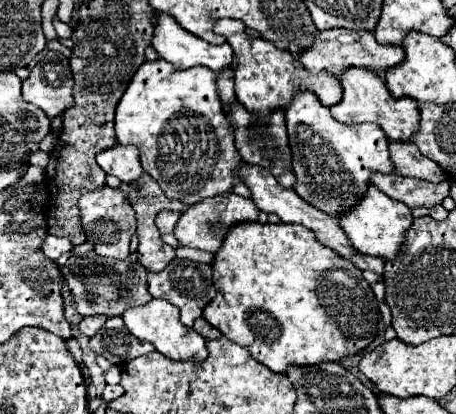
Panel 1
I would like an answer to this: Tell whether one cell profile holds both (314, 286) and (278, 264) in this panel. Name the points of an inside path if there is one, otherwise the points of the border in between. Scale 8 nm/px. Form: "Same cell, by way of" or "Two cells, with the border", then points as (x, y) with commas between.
Same cell, by way of (296, 276)

